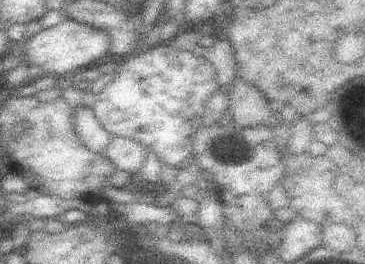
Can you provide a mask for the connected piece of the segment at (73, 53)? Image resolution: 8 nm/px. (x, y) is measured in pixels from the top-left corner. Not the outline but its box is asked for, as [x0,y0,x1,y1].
[16,17,110,78]

